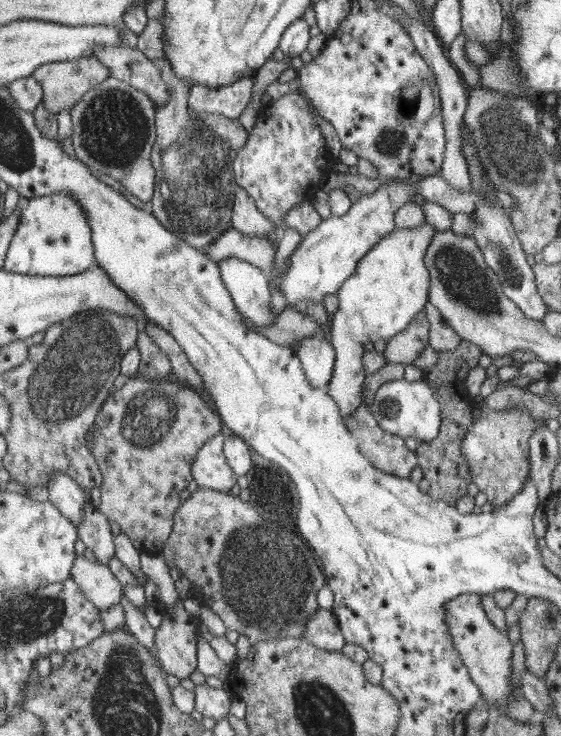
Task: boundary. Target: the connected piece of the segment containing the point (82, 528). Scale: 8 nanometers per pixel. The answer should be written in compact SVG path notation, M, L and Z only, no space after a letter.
M88 492L82 516L84 519L78 525L79 539L94 553L99 563L108 566L115 557L115 536L112 535L107 516L95 509Z

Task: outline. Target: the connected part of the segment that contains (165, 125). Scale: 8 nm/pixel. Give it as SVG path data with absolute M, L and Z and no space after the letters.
M165 57L159 66L163 72L164 81L171 87L172 100L168 106L158 108L160 112L156 114L158 140L152 150L152 162L156 162L156 170L158 170L156 172L157 198L153 199L152 212L169 231L172 231L172 234L202 250L210 245L212 240L220 238L223 233L232 228L231 214L234 212L235 191L238 187L233 171L235 152L215 131L206 129L205 124L196 120L192 110L188 110L191 106L192 82L176 78L175 71Z

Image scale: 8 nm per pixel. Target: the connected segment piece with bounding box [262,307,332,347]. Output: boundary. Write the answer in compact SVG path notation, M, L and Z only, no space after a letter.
M288 307L275 318L275 323L272 323L266 328L262 328L262 334L268 334L268 338L272 342L279 343L280 346L290 346L292 343L298 342L304 338L305 333L318 336L318 332L322 332L324 336L330 334L332 316L328 316L327 325L329 332L319 330L319 326L315 320L298 313L294 307Z

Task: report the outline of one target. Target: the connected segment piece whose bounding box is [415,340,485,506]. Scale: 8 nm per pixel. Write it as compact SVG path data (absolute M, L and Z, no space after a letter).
M462 340L456 349L438 351L439 362L425 379L432 385L432 390L439 395L443 405L443 428L440 436L430 442L421 442L415 453L418 458L417 466L423 470L423 478L419 482L419 489L434 499L442 499L454 506L460 498L468 498L468 486L472 486L475 479L472 474L471 463L463 453L463 442L467 438L471 426L478 416L476 397L470 396L466 390L466 378L471 368L480 366L480 358L484 358L484 349L476 343Z

